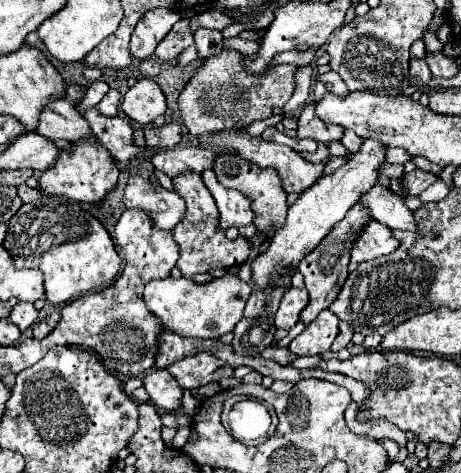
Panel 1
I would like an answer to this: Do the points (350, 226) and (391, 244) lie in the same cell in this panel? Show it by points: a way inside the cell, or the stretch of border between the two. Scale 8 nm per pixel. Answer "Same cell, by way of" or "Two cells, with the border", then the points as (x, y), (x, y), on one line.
Two cells, with the border (350, 261), (350, 248), (352, 247), (352, 244), (356, 242), (357, 237), (361, 234), (361, 231), (364, 230), (364, 226), (369, 221), (372, 220)

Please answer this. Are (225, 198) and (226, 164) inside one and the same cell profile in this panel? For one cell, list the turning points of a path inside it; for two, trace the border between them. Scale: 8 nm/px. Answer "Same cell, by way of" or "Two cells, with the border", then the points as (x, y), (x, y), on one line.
Two cells, with the border (213, 170), (217, 179), (225, 187), (237, 189), (247, 199), (250, 199), (251, 209), (254, 213), (254, 221), (252, 223)

